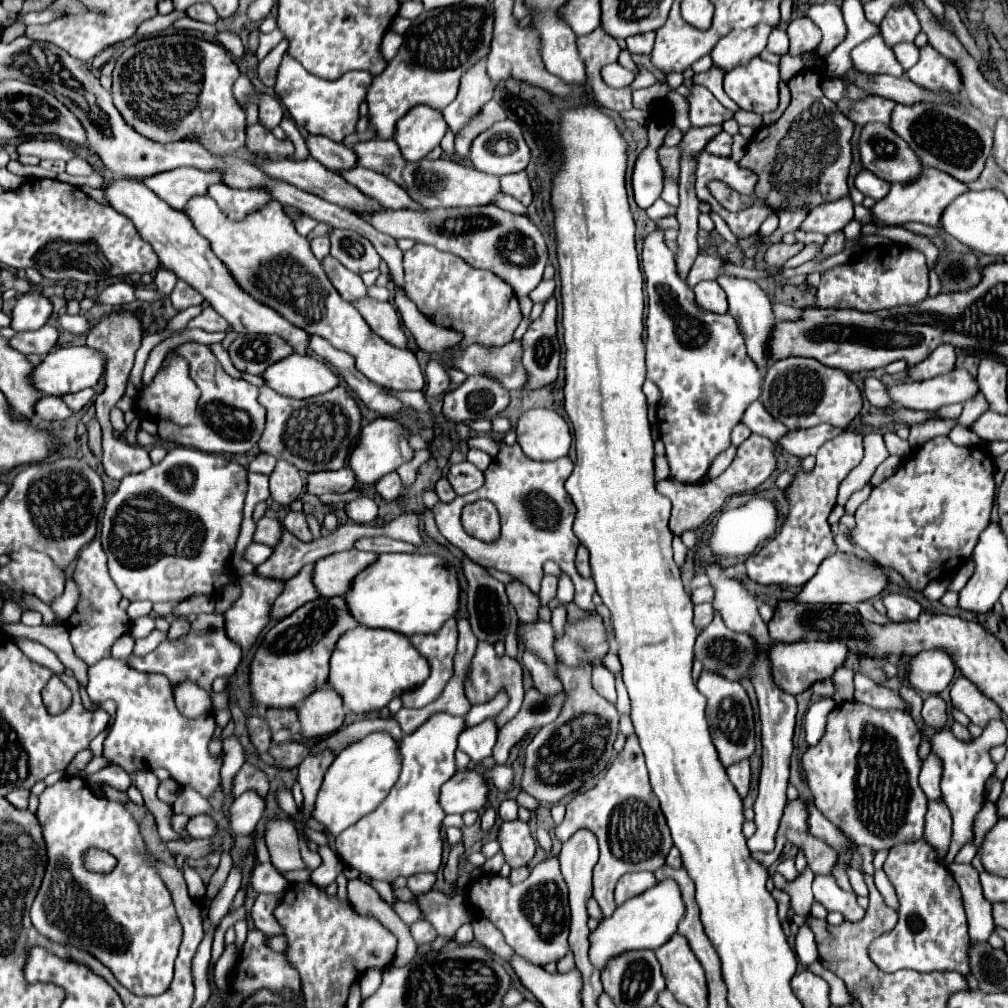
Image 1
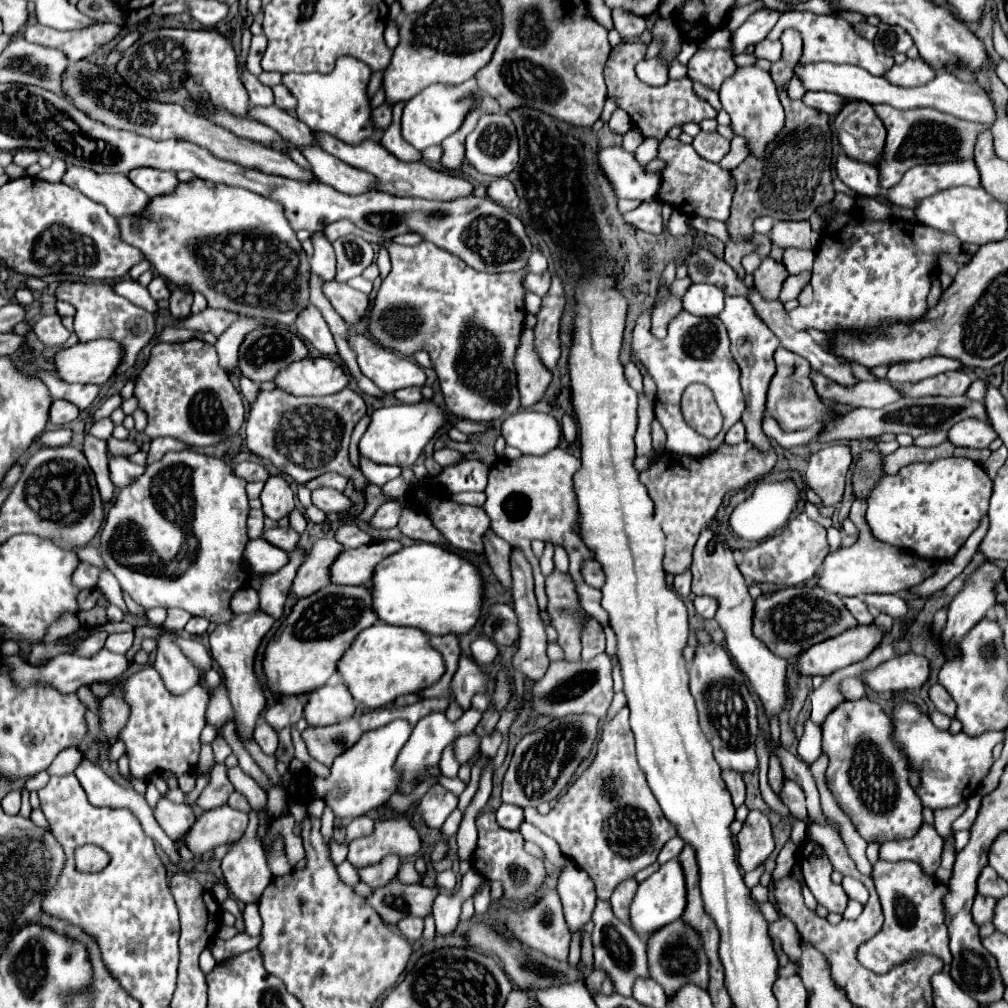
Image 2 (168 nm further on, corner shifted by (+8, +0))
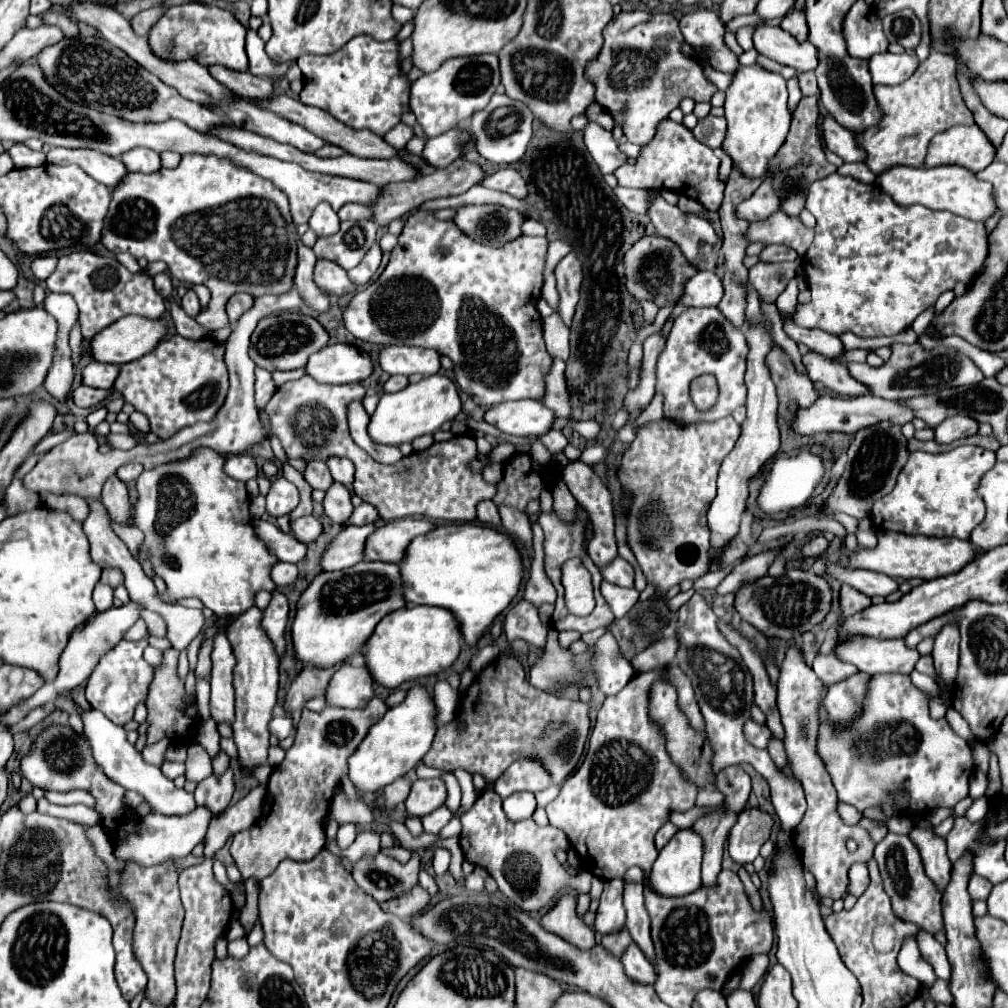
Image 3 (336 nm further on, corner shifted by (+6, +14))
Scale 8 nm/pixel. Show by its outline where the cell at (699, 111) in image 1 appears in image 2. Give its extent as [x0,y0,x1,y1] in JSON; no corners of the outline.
[604,41,716,139]

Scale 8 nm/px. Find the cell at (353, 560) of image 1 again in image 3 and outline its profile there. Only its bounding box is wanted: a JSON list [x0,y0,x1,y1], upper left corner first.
[364,519,434,563]

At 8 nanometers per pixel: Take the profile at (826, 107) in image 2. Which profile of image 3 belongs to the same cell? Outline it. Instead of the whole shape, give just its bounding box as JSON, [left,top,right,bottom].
[798,71,818,95]

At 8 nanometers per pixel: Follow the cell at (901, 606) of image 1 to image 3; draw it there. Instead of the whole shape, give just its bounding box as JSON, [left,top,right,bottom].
[828,565,898,597]

